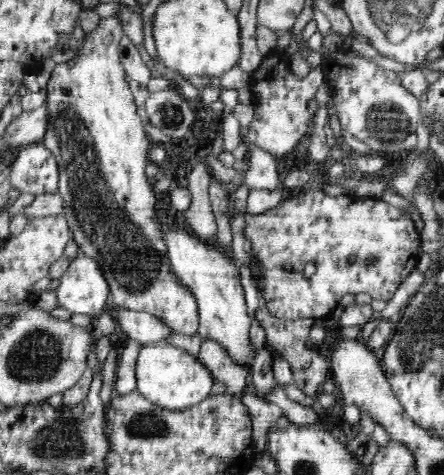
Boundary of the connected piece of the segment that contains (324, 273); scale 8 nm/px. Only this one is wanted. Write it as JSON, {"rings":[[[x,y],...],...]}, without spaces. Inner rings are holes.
{"rings":[[[307,191],[305,195],[301,197],[293,197],[293,199],[285,199],[283,203],[279,203],[277,206],[273,206],[271,210],[265,211],[265,213],[259,213],[253,215],[245,213],[245,227],[243,227],[243,235],[245,239],[249,239],[249,245],[251,245],[251,255],[257,257],[257,261],[261,261],[263,265],[263,287],[261,287],[261,300],[266,309],[271,315],[278,317],[281,320],[295,320],[295,319],[307,319],[313,318],[316,321],[324,320],[325,316],[331,316],[332,310],[335,309],[337,301],[349,294],[356,296],[359,293],[369,294],[372,299],[384,299],[389,301],[395,292],[399,289],[399,286],[405,278],[417,267],[419,258],[422,254],[422,239],[421,234],[415,229],[414,223],[411,220],[410,212],[407,209],[396,209],[391,205],[388,205],[381,198],[363,196],[359,197],[357,194],[342,194],[323,197],[321,191]],[[349,257],[357,257],[358,261],[355,263],[349,262]],[[289,262],[293,268],[291,271],[286,271],[284,264]],[[307,263],[315,263],[315,273],[312,275],[305,275],[303,268]]]}

